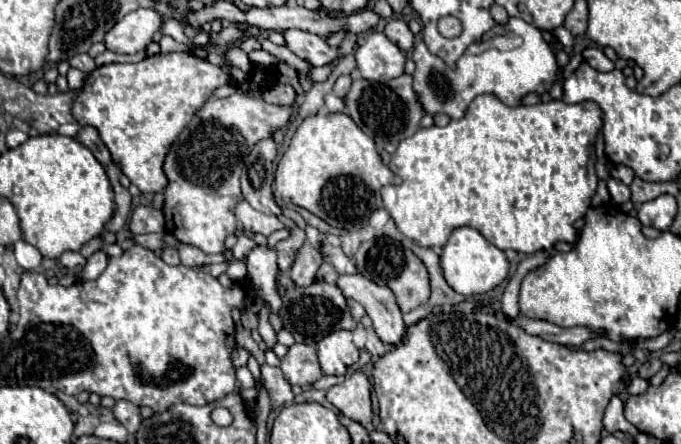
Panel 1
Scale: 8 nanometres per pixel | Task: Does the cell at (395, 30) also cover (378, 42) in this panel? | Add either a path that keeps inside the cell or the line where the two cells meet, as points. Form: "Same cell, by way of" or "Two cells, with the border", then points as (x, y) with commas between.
Two cells, with the border (381, 29), (386, 34), (386, 37), (388, 37), (388, 39), (392, 41), (392, 43), (395, 43), (403, 52), (408, 54)

